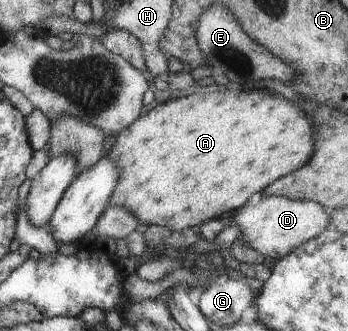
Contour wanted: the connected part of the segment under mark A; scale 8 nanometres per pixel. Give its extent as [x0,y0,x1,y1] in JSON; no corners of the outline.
[106,86,318,232]

